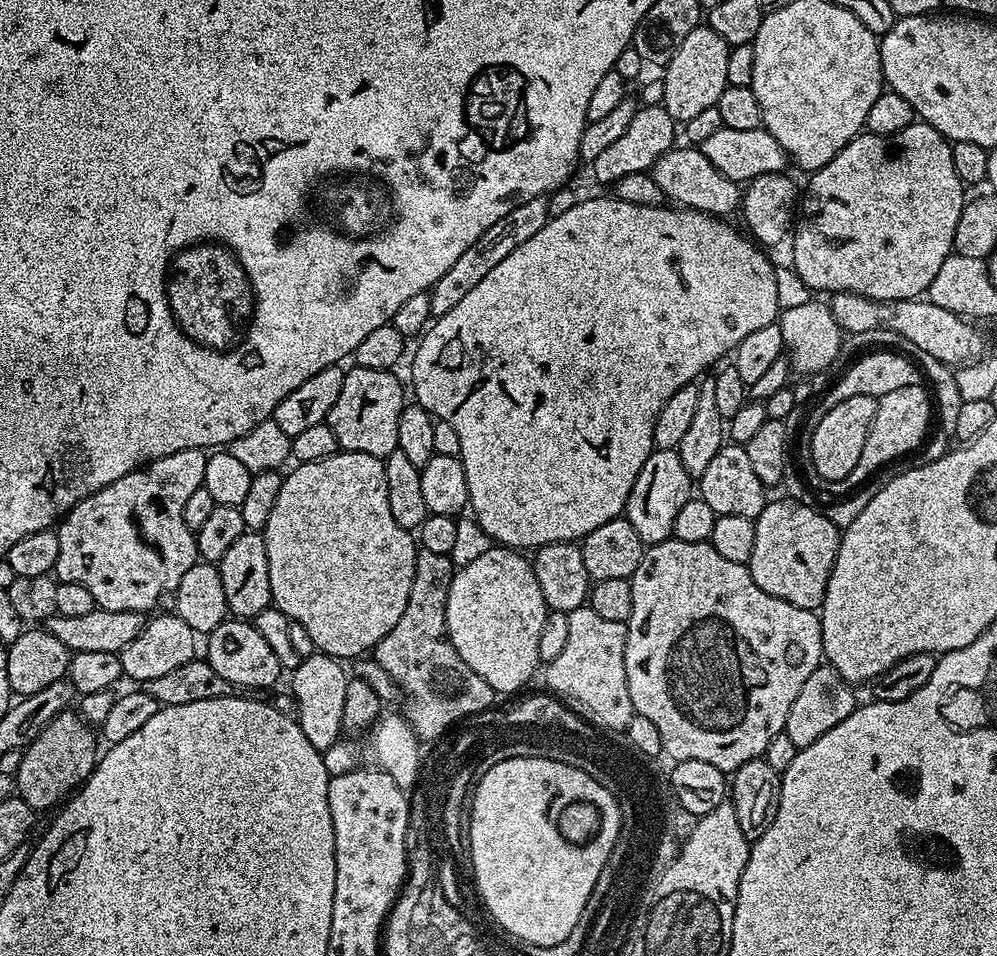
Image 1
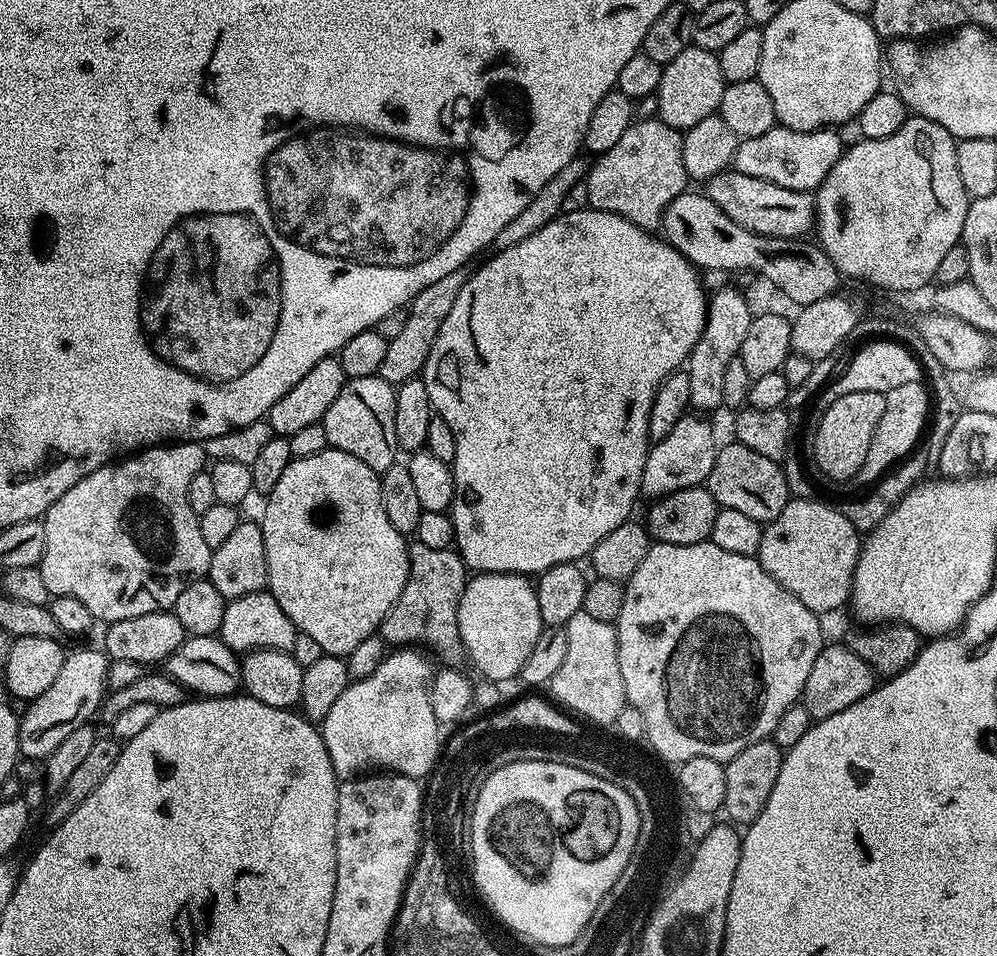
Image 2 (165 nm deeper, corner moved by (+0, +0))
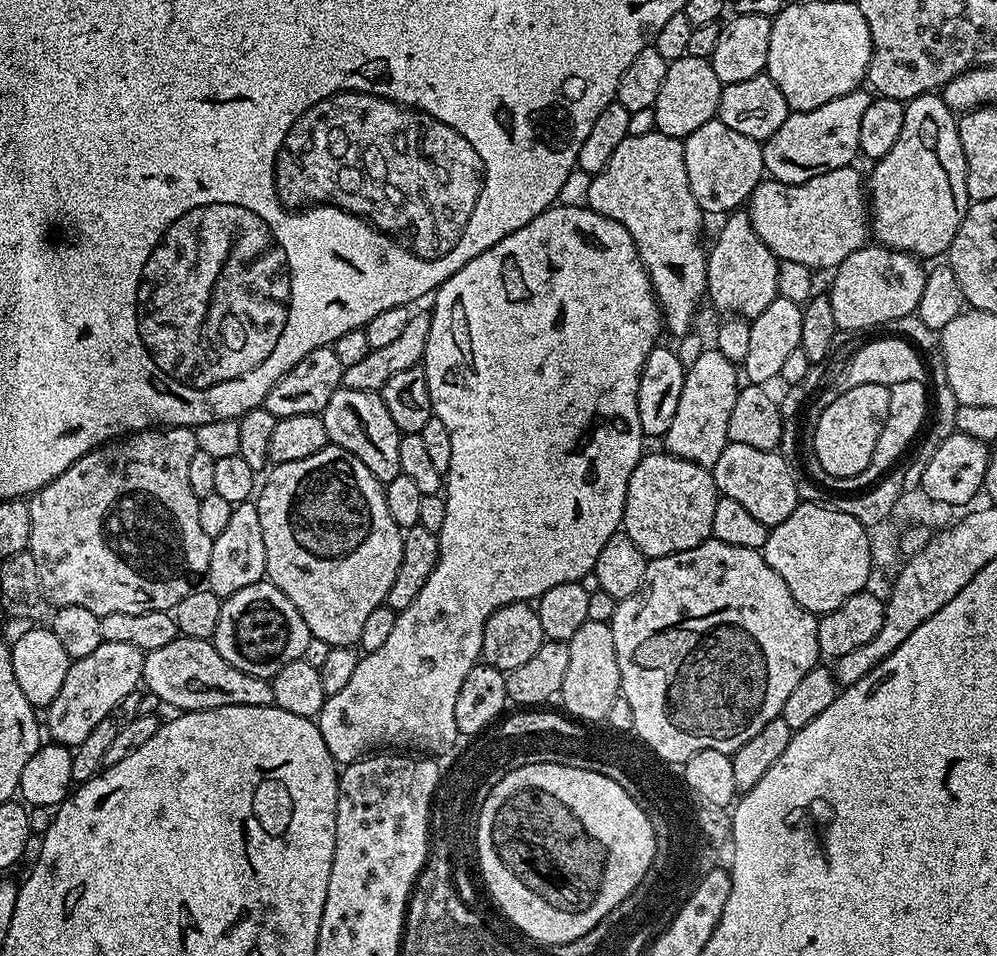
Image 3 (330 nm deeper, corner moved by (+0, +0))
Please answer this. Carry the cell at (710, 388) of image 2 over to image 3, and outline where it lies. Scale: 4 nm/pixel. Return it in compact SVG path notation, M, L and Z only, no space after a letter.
M737 210L727 217L728 220L720 228L712 248L707 249L708 269L706 270L706 282L708 283L707 299L712 299L712 304L720 314L743 316L751 321L770 302L774 302L778 295L778 266L780 261L758 238L754 226L750 222L747 211Z

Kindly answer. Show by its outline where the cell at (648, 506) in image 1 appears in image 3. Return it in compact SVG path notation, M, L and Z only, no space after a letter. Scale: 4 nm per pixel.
M708 346L705 352L698 353L696 361L693 364L689 363L684 373L682 399L678 401L678 410L674 413L674 422L670 422L670 430L666 430L662 438L663 451L711 470L714 462L718 462L722 450L726 450L730 443L730 413L734 410L734 398L740 393L741 387L742 380L738 375L737 365L732 364L730 358L726 358L726 354L722 354L715 346Z

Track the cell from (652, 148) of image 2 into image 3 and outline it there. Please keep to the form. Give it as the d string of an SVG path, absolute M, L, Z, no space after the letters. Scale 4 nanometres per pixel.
M658 131L628 135L614 150L610 162L593 175L587 207L626 226L652 283L667 331L669 328L676 336L686 335L700 299L703 301L708 291L708 258L705 245L700 244L702 213L690 191L690 178L686 178L683 139Z

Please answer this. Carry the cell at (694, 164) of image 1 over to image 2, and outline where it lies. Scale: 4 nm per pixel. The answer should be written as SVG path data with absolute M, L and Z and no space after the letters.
M725 170L709 178L706 195L722 214L726 214L726 218L734 218L738 226L746 226L746 230L759 236L794 240L807 237L814 228L816 205L811 192L786 190L786 186L774 186L774 182L762 178L750 178L750 174Z

